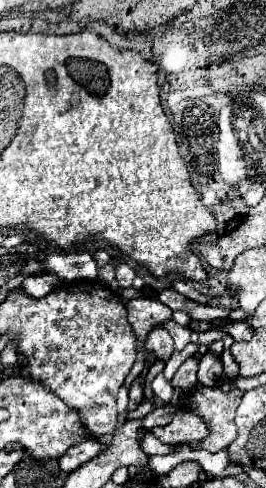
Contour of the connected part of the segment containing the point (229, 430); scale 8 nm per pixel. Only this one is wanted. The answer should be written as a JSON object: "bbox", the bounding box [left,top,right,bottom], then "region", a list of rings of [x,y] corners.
{"bbox":[185,386,243,452],"region":[[[203,386],[201,390],[189,390],[189,394],[185,394],[187,412],[197,414],[209,428],[207,436],[199,442],[191,442],[189,448],[219,452],[229,446],[237,434],[233,418],[241,396],[243,390],[235,386],[229,392],[223,392],[221,386]]]}

